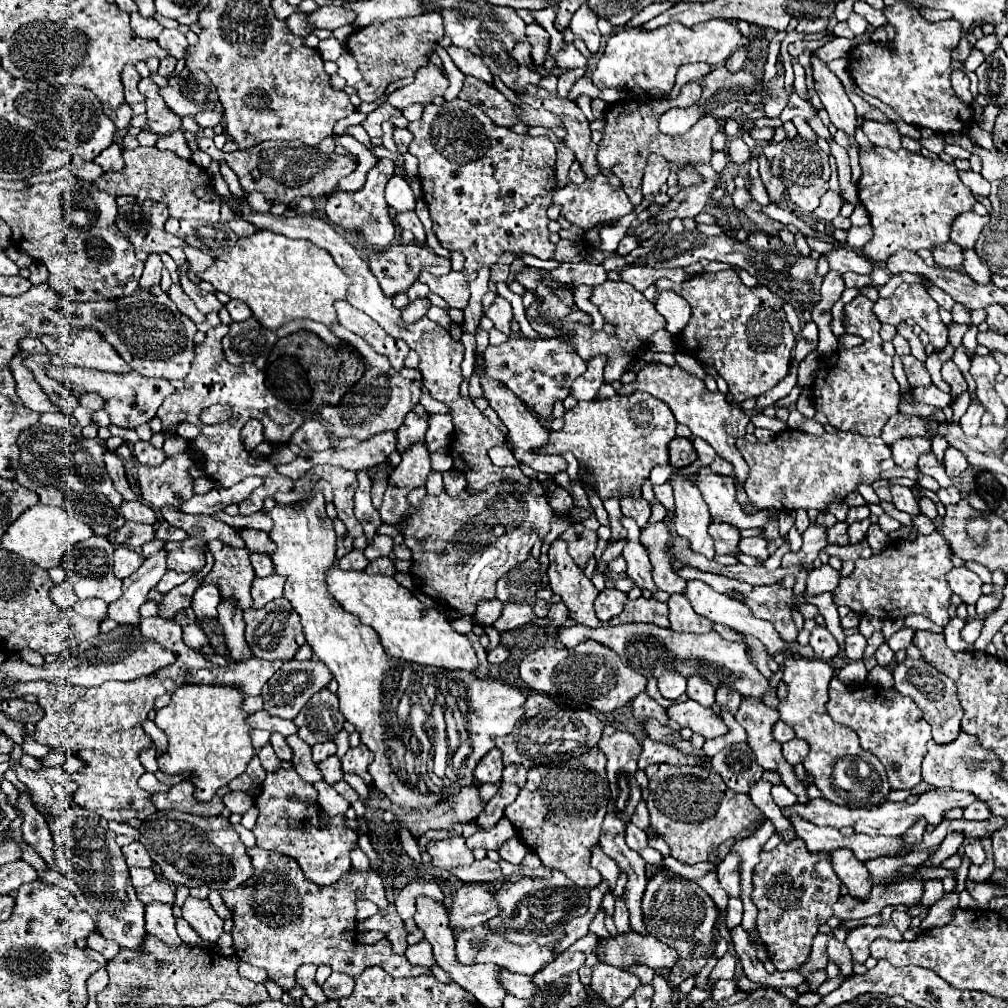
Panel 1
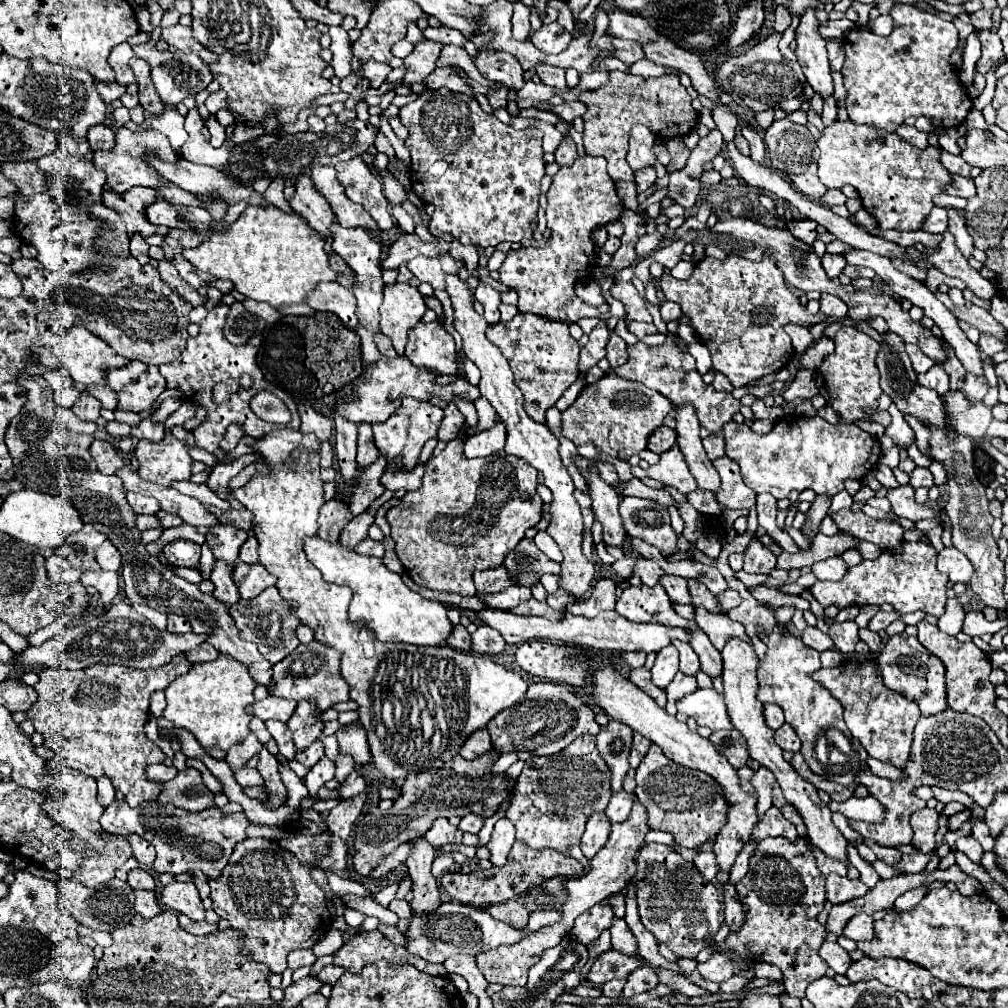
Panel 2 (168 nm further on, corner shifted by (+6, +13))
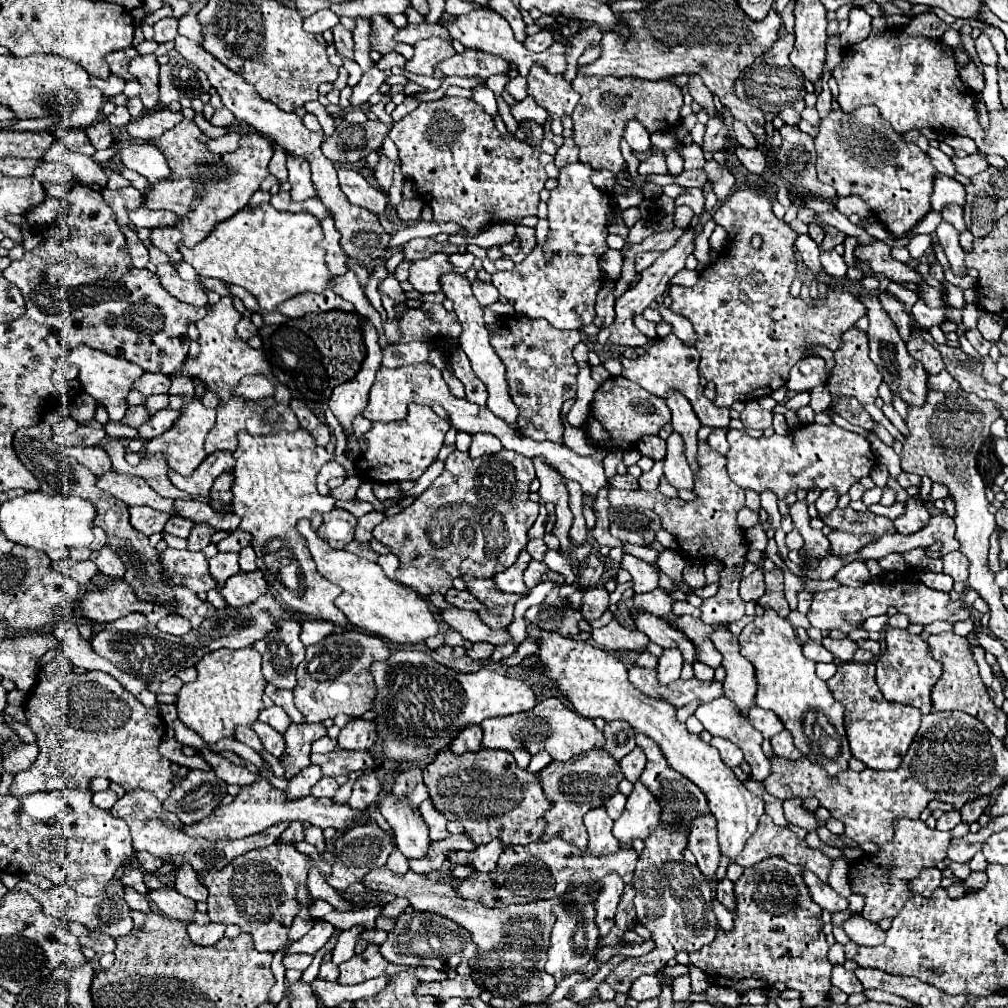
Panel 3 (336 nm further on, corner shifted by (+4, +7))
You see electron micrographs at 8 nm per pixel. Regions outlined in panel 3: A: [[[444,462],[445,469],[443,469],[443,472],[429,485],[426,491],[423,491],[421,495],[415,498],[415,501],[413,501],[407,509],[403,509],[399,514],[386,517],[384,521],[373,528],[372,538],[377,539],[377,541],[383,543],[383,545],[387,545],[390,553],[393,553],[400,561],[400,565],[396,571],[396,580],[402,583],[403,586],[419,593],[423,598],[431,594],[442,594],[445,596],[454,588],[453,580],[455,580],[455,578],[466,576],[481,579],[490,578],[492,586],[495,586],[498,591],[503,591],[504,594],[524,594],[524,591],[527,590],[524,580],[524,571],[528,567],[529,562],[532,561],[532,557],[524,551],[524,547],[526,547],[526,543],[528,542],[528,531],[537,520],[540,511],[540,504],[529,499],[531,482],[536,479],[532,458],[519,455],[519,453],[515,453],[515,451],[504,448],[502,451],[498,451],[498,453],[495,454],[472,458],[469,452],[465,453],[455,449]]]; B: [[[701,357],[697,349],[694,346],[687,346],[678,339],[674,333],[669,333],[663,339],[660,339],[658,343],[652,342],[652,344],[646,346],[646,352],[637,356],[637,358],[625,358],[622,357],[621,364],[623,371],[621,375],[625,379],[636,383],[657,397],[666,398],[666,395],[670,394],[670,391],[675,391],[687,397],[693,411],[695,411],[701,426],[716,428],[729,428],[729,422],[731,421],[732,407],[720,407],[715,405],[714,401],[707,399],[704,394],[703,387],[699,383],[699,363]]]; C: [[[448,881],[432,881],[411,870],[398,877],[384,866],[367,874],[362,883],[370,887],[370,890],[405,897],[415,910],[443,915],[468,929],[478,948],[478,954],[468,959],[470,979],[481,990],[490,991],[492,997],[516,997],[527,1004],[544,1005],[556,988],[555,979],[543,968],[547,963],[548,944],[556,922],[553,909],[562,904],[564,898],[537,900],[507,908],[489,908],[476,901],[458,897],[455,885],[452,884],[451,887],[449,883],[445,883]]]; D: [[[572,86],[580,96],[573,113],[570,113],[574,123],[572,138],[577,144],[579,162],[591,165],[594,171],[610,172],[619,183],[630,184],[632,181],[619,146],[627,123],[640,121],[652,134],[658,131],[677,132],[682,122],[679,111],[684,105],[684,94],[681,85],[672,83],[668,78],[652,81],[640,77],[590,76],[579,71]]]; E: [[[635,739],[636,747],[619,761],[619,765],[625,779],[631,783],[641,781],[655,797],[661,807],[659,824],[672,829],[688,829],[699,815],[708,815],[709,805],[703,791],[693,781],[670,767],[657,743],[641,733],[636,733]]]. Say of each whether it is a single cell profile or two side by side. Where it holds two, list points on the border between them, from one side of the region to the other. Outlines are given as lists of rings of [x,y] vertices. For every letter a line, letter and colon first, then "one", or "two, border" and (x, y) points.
A: two, border (523, 549), (505, 570), (501, 570), (489, 577)
B: one
C: one
D: one
E: two, border (636, 746), (645, 755), (645, 765), (638, 776), (639, 779)

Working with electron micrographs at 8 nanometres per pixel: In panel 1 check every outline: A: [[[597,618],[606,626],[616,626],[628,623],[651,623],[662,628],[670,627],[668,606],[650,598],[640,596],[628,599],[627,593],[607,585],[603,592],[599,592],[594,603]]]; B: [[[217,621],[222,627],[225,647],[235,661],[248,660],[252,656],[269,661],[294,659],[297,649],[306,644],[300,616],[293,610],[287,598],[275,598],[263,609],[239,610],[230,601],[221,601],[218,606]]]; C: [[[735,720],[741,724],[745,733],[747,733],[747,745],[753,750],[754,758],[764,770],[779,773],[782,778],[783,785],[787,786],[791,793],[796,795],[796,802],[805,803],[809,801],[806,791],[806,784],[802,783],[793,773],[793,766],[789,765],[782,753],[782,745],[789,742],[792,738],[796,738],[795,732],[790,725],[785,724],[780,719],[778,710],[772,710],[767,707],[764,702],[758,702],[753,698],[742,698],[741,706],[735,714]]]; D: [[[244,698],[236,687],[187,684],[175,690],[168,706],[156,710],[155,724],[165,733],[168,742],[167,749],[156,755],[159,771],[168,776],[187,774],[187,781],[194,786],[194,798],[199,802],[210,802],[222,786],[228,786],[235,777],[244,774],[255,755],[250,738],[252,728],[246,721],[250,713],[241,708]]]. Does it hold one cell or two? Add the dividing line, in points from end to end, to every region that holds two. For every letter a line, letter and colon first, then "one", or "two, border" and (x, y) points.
A: two, border (627, 598), (622, 609), (604, 623)
B: two, border (242, 611), (245, 624), (244, 640), (253, 655)
C: two, border (780, 719), (772, 726), (771, 736), (781, 745)
D: one

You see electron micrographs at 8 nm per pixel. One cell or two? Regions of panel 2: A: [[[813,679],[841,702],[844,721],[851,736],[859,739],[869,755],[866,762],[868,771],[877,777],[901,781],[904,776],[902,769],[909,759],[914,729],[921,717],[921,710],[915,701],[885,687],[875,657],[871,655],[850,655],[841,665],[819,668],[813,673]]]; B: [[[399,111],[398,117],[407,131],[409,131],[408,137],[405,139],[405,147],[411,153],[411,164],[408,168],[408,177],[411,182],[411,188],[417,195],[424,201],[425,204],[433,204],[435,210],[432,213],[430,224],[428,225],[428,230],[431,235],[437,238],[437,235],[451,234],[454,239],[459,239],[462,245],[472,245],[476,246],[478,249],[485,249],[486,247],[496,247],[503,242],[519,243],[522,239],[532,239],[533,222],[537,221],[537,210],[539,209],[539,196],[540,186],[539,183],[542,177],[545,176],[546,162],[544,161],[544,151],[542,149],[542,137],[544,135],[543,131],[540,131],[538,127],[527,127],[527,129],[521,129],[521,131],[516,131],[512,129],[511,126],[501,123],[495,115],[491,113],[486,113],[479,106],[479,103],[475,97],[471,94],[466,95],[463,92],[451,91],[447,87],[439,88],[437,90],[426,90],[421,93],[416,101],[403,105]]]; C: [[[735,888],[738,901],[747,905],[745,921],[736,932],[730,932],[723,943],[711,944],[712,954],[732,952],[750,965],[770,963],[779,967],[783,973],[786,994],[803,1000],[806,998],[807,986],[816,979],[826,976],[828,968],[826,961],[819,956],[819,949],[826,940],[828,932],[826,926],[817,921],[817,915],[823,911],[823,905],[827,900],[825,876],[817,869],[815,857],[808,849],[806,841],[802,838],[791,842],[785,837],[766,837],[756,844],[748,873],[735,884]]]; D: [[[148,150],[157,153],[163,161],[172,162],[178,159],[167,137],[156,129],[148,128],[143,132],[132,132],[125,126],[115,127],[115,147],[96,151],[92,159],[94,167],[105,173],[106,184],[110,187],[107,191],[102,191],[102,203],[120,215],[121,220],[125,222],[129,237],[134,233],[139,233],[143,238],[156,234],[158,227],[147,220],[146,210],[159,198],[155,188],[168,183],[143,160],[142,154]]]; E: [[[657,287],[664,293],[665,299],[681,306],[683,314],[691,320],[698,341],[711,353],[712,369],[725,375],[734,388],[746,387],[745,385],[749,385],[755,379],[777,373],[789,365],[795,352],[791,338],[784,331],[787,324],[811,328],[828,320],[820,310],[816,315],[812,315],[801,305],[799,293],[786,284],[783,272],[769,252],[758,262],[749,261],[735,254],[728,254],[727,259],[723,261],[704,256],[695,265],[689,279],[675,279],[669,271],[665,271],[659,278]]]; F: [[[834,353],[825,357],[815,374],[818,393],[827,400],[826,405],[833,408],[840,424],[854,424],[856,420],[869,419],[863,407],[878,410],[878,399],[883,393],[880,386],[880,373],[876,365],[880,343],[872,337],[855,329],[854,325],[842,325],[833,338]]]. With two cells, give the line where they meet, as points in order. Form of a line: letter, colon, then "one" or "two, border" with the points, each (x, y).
A: two, border (869, 757), (893, 764), (901, 770)
B: one
C: one
D: two, border (154, 188), (136, 185), (123, 192), (118, 192), (113, 188), (110, 189)
E: one
F: one

